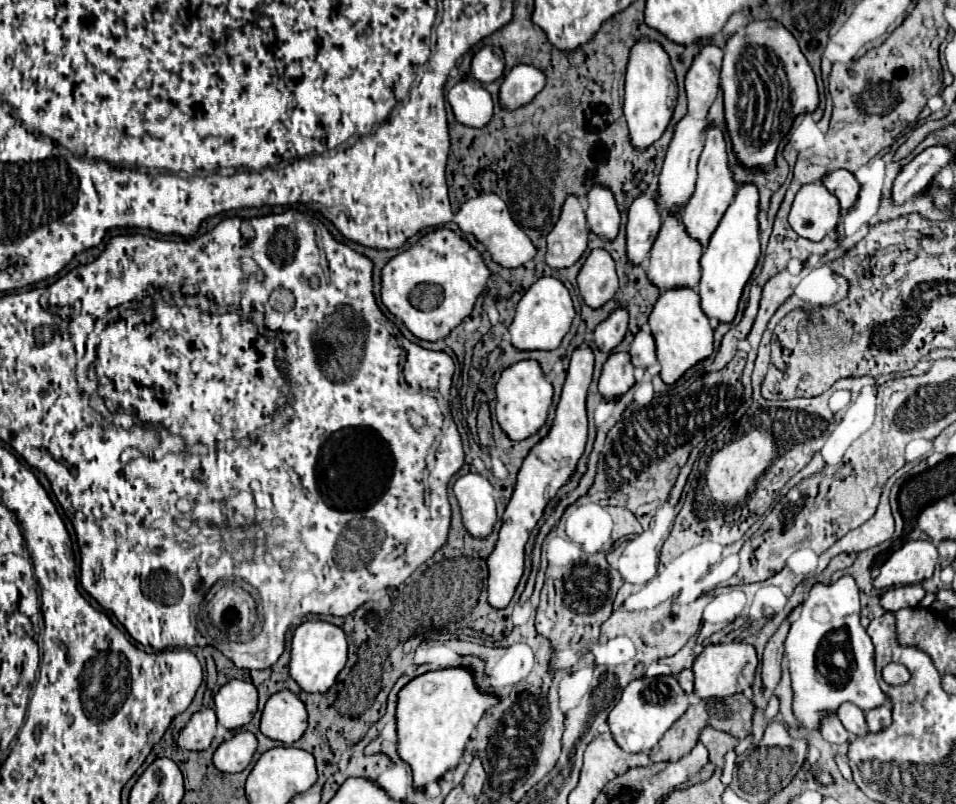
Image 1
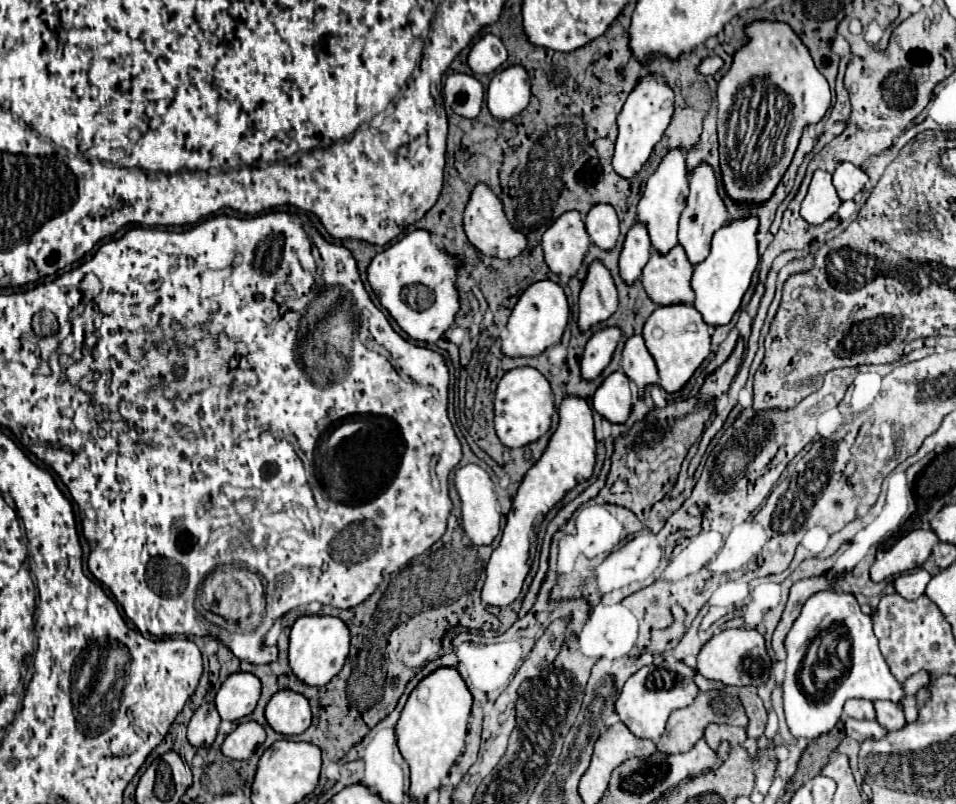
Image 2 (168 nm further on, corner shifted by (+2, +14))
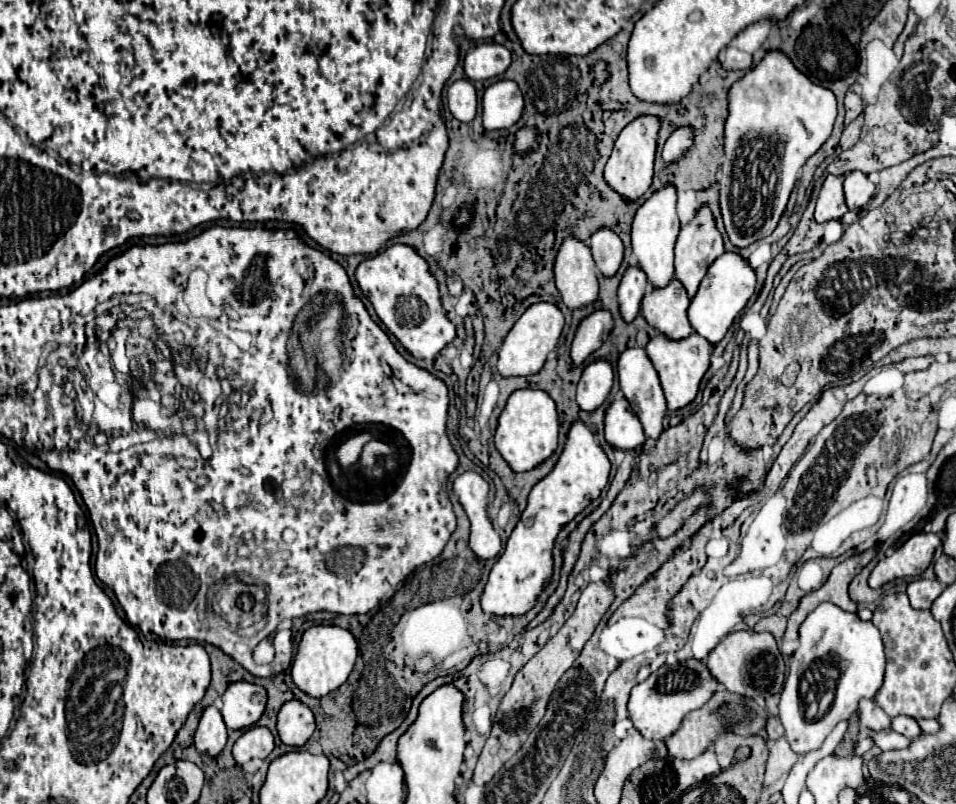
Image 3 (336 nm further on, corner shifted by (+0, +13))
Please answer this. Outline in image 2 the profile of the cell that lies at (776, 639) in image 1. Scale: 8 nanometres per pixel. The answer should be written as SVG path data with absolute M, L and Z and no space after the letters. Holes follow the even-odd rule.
M815 576L815 578L805 578L805 580L799 580L791 586L791 592L789 592L789 602L785 606L785 612L783 612L783 618L777 626L777 630L773 632L773 650L777 654L777 660L785 660L787 652L785 652L785 636L789 632L789 628L793 626L793 622L797 620L803 604L807 598L811 598L813 594L821 592L821 590L837 590L835 586L837 582L837 576Z

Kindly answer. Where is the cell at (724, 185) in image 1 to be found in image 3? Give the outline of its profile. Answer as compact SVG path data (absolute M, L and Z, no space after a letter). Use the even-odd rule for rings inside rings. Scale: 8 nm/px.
M701 205L699 211L695 213L695 217L681 227L679 231L679 237L677 237L677 245L675 245L675 277L685 285L689 297L695 295L701 279L705 277L709 265L723 253L723 237L717 229L717 223L715 223L715 217L709 209L709 205Z

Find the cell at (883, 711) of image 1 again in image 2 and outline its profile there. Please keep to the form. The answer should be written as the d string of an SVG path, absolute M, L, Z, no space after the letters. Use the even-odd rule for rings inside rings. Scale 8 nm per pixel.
M877 700L873 704L875 704L875 710L877 710L877 722L883 728L887 728L887 730L901 730L907 724L907 720L903 716L903 710L897 708L893 702Z

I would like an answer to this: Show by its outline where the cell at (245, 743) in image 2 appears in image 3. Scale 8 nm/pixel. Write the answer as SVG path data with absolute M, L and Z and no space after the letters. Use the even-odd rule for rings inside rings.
M249 727L233 745L233 757L241 765L253 757L265 759L273 751L273 735L267 727Z

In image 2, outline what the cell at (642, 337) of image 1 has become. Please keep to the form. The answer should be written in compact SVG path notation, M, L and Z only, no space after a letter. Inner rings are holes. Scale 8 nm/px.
M631 336L625 342L621 370L631 382L635 382L639 390L639 398L643 398L647 386L659 384L657 366L653 364L653 356L649 356L649 350L645 348L645 342L641 336Z

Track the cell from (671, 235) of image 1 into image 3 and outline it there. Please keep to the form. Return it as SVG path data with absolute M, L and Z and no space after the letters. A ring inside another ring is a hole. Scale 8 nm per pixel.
M675 277L663 289L651 289L641 301L641 315L655 327L657 333L669 339L683 339L693 329L687 317L689 297Z

